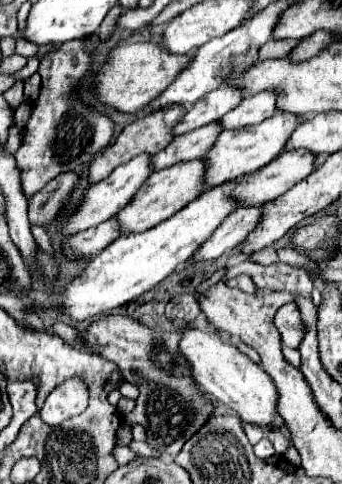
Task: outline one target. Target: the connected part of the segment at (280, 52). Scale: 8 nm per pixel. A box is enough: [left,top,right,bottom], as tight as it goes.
[259,39,295,61]

